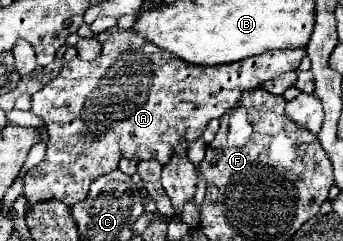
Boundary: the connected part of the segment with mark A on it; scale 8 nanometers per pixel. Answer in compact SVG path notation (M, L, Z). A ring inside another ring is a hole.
M130 29L104 31L98 35L98 39L102 41L102 55L96 61L88 63L76 57L64 63L58 77L32 97L30 111L46 123L48 151L46 157L22 177L26 207L46 203L48 199L58 199L72 207L74 203L86 199L90 183L96 177L116 169L120 159L132 159L136 163L140 163L142 159L156 159L166 165L168 159L172 159L176 143L194 143L202 137L210 119L220 119L228 109L236 107L240 95L246 89L258 87L268 79L298 69L300 61L306 57L306 49L300 47L288 51L268 51L252 59L242 59L240 63L203 67L184 63L182 59L164 53Z

